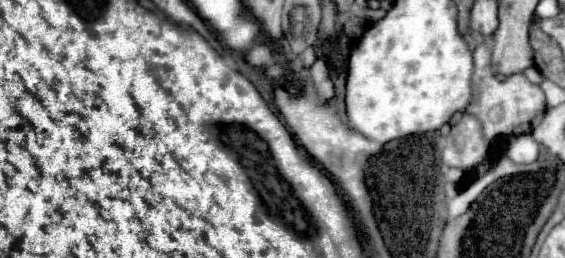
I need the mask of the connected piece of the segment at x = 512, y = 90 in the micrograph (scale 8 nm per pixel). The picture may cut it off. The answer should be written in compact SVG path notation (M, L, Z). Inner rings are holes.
M479 42L475 52L475 74L473 74L473 100L467 108L469 114L477 116L483 122L483 132L487 140L495 136L519 136L529 134L533 130L533 122L541 120L547 110L545 94L539 86L531 84L525 74L513 74L505 80L497 80L491 70L491 46L487 42Z

